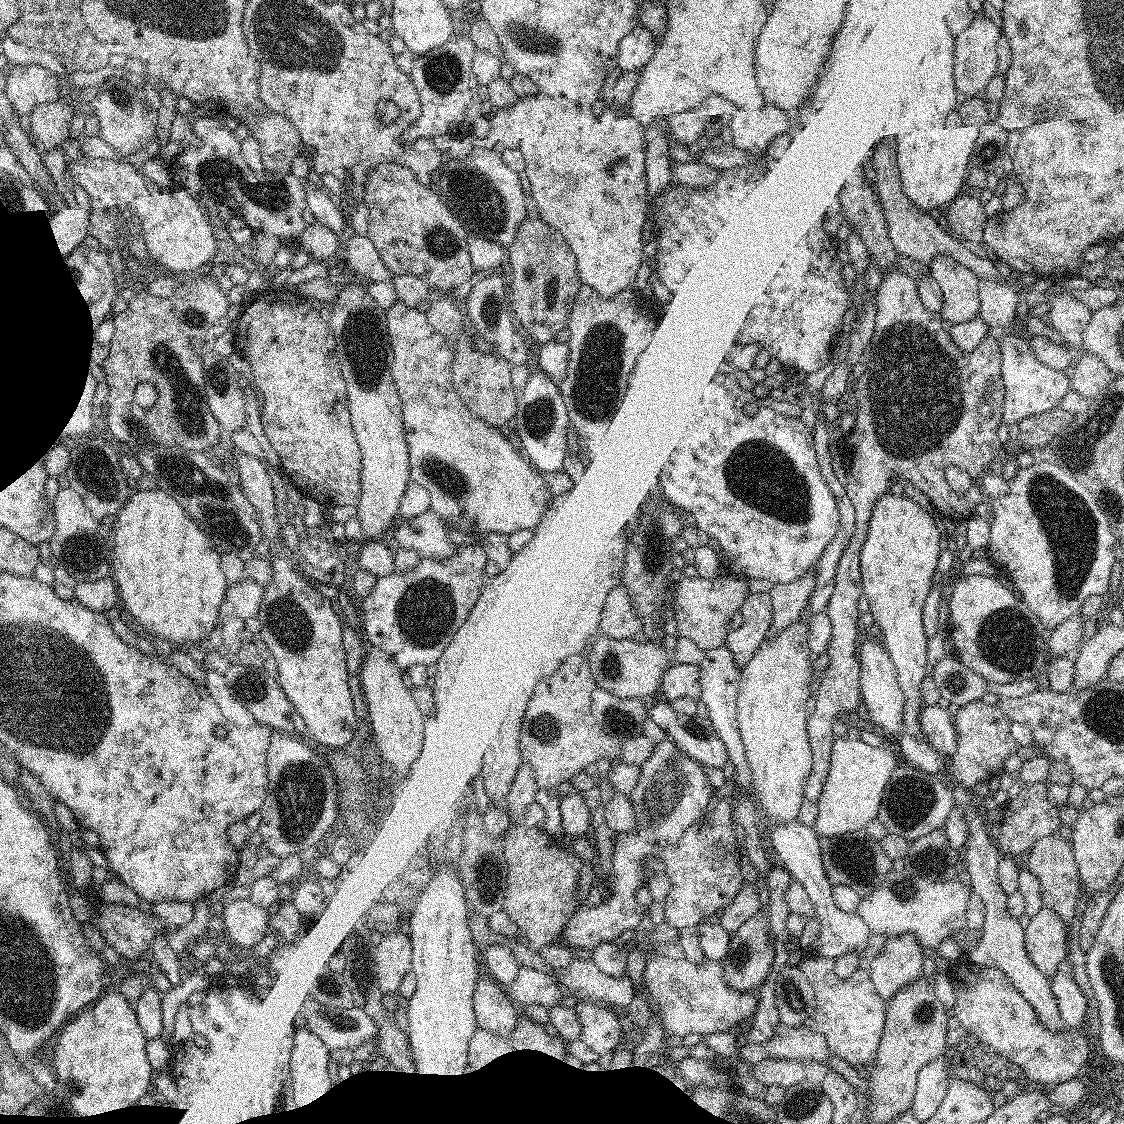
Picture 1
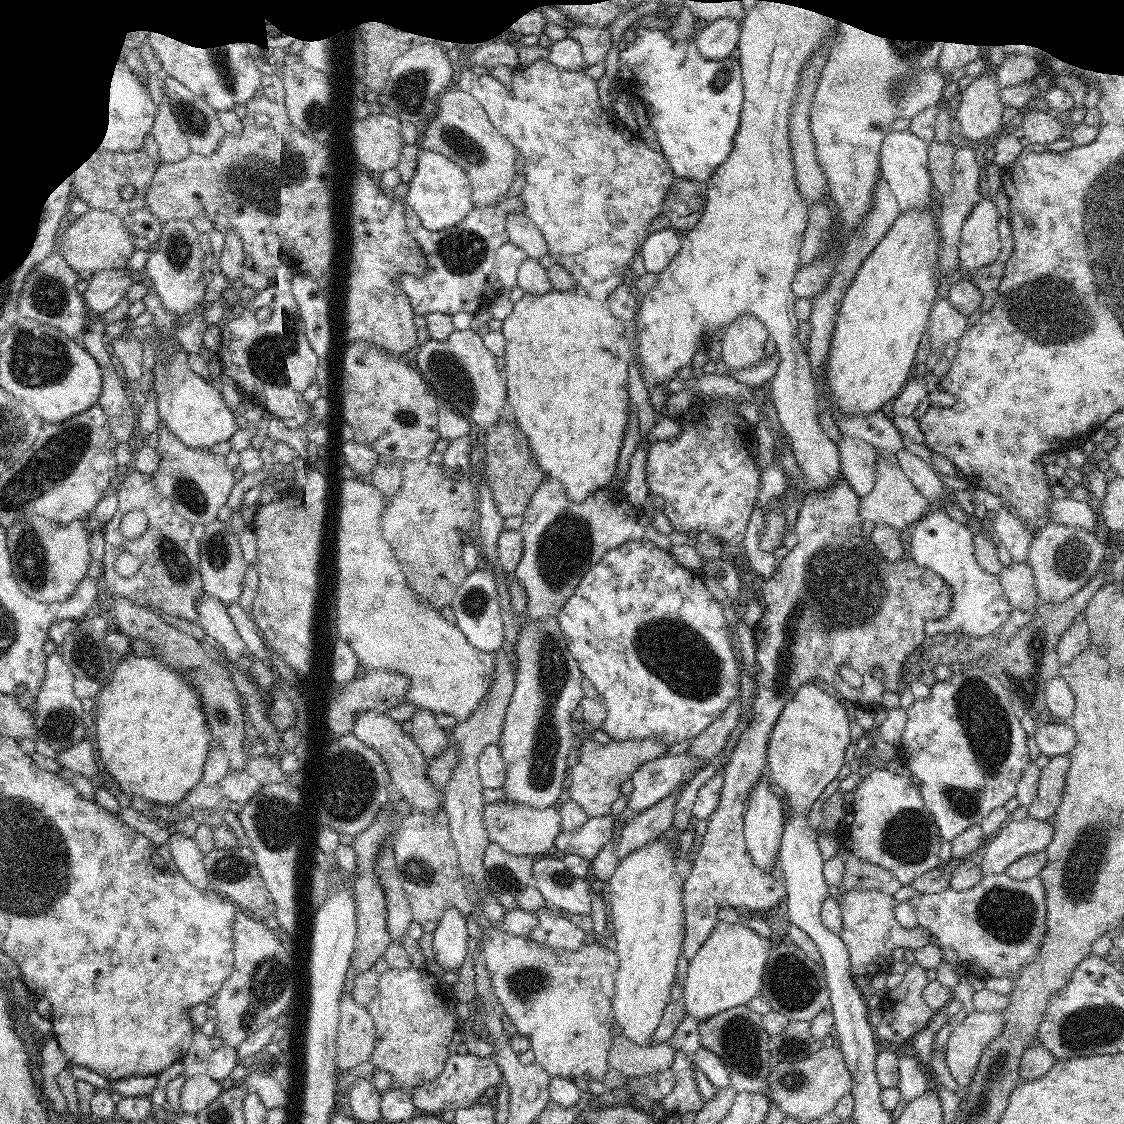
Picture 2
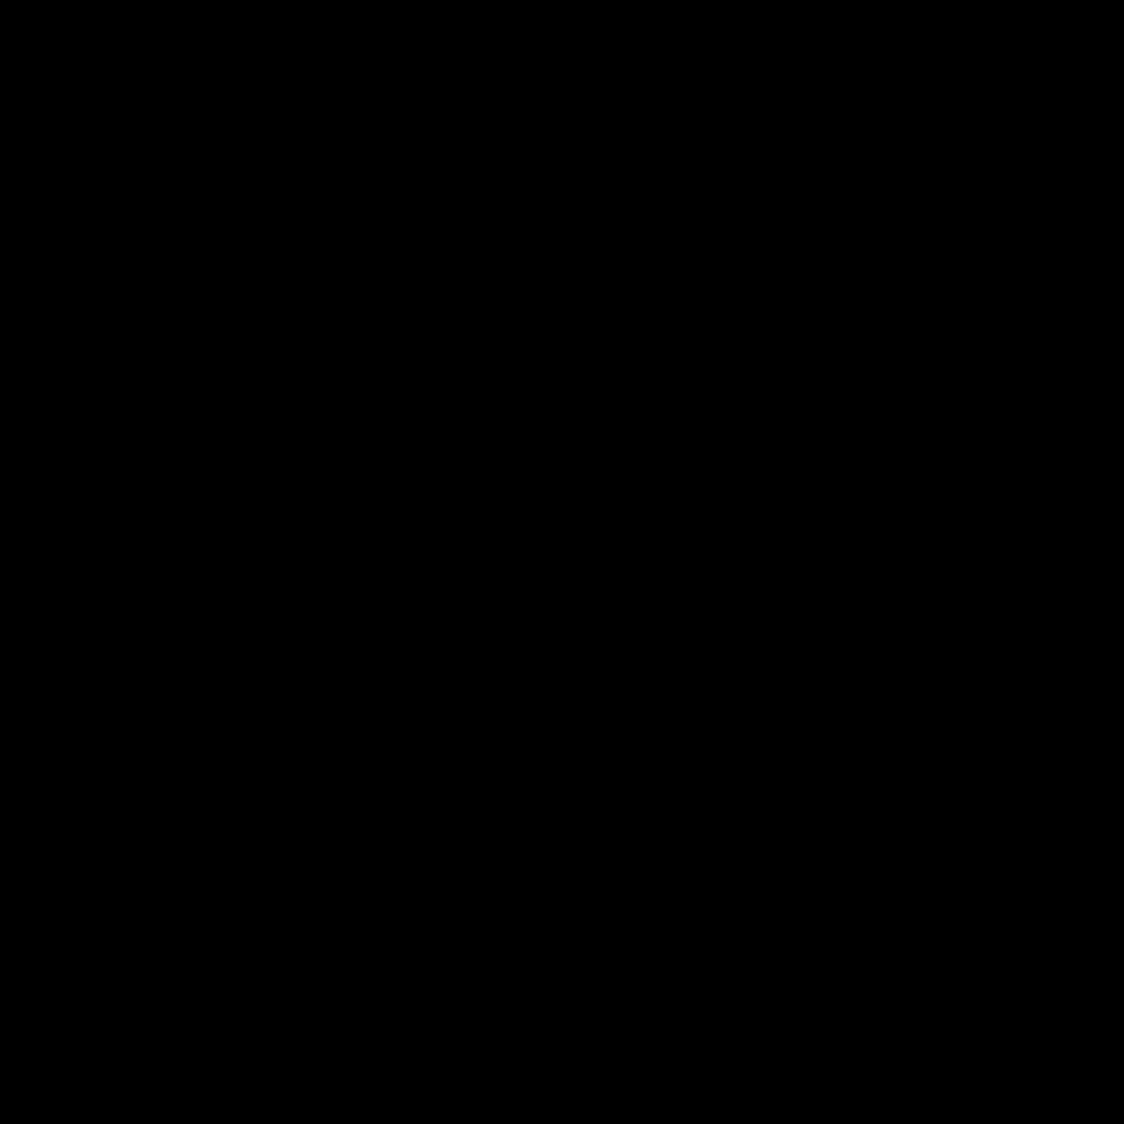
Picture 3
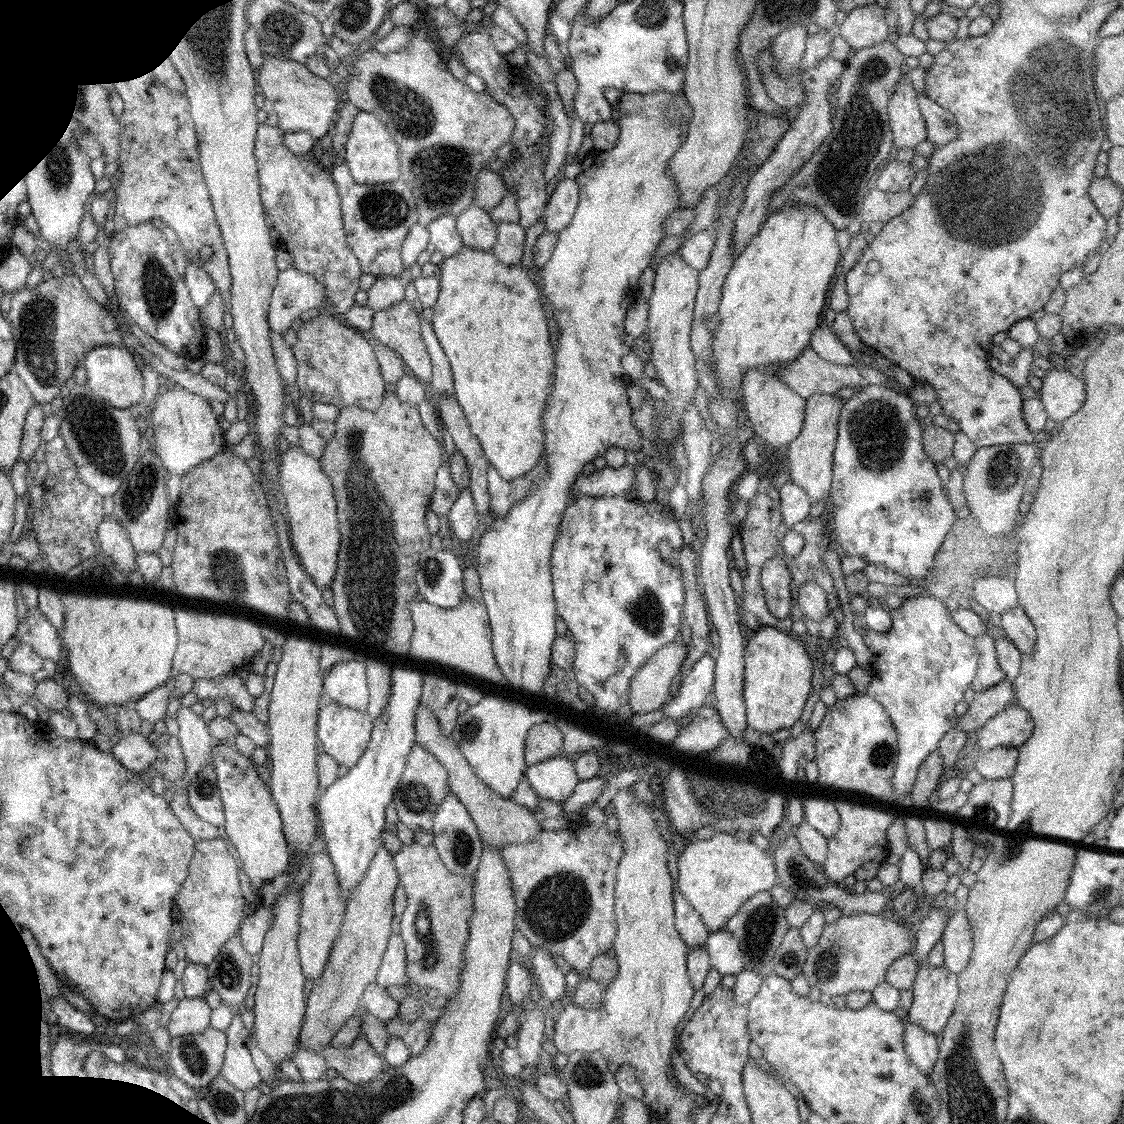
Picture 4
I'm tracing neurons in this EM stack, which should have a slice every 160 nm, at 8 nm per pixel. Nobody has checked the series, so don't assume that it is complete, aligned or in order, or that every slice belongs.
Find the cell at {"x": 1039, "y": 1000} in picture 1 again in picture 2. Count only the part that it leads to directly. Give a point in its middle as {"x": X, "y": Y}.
{"x": 807, "y": 748}

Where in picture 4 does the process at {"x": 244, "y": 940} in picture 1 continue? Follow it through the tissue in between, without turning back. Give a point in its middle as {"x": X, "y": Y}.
{"x": 192, "y": 1016}

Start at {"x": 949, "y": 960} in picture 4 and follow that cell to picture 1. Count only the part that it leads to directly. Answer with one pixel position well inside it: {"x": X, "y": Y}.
{"x": 1103, "y": 836}

